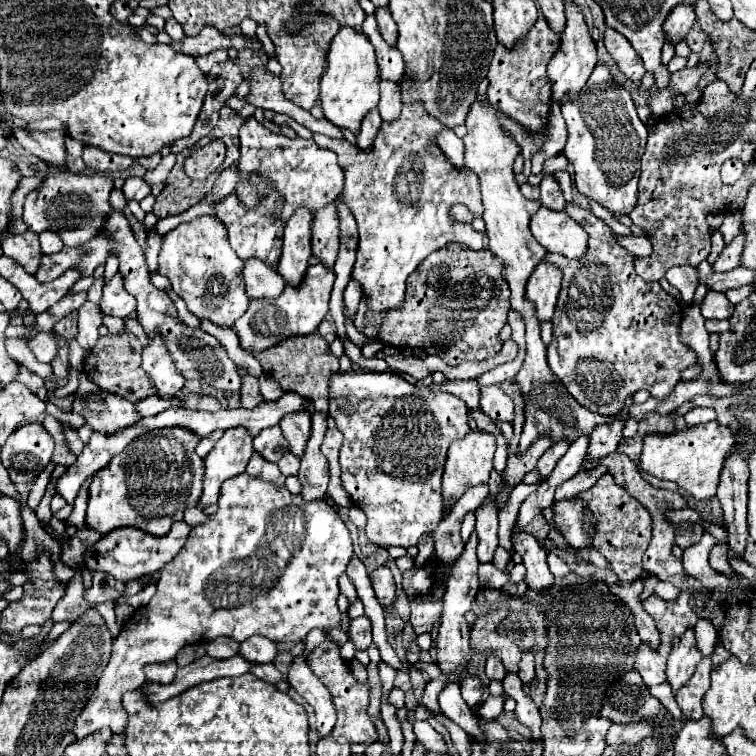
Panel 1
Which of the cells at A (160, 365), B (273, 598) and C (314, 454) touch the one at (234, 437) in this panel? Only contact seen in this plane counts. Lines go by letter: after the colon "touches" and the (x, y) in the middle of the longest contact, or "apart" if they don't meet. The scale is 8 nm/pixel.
A: apart
B: touches (223, 482)
C: apart

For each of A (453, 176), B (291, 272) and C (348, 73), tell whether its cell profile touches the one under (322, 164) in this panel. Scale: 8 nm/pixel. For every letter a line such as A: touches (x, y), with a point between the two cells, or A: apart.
A: touches (336, 161)
B: touches (297, 212)
C: apart

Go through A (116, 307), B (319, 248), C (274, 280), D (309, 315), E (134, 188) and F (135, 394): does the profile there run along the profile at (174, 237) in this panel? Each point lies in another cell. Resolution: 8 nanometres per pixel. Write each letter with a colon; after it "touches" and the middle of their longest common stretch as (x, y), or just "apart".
A: apart
B: apart
C: touches (244, 282)
D: touches (241, 315)
E: apart
F: apart

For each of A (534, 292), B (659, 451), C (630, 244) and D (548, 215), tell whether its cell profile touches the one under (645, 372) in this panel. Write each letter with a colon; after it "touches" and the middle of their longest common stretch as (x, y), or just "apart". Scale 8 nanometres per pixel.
A: touches (560, 284)
B: apart
C: touches (622, 247)
D: touches (583, 230)

